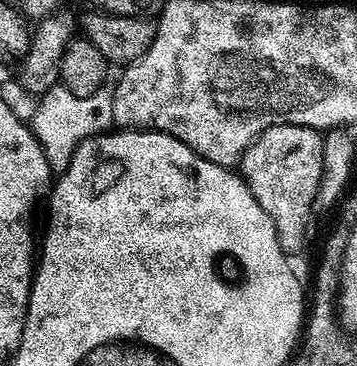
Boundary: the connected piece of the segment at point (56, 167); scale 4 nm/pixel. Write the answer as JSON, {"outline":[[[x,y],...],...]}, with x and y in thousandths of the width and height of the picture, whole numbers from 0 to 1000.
{"outline":[[[171,230],[143,235],[104,270],[106,292],[95,301],[95,333],[90,331],[95,377],[112,393],[154,478],[174,475],[190,459],[213,404],[224,404],[235,383],[300,363],[319,344],[317,270],[319,251],[308,240],[280,243],[258,262],[216,265],[202,262],[190,240]]]}

